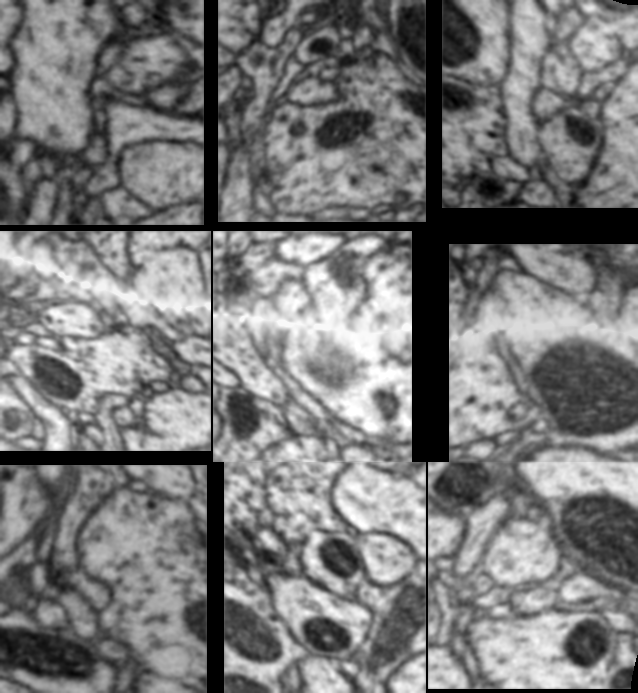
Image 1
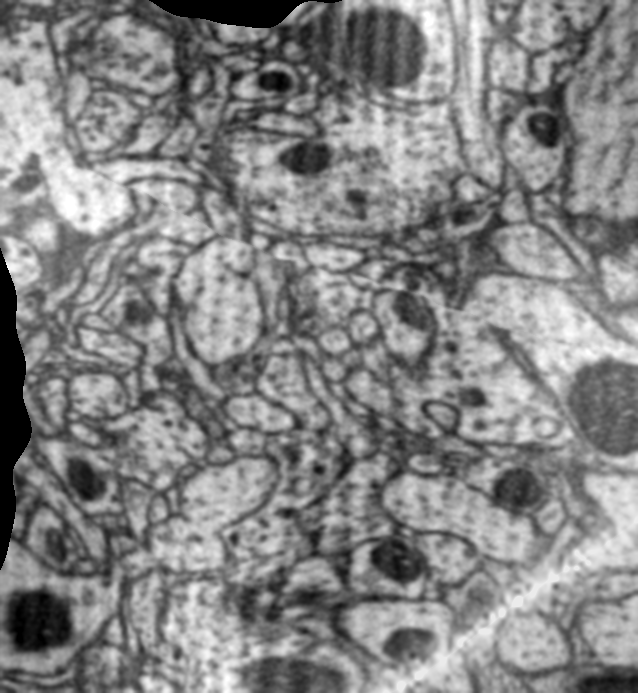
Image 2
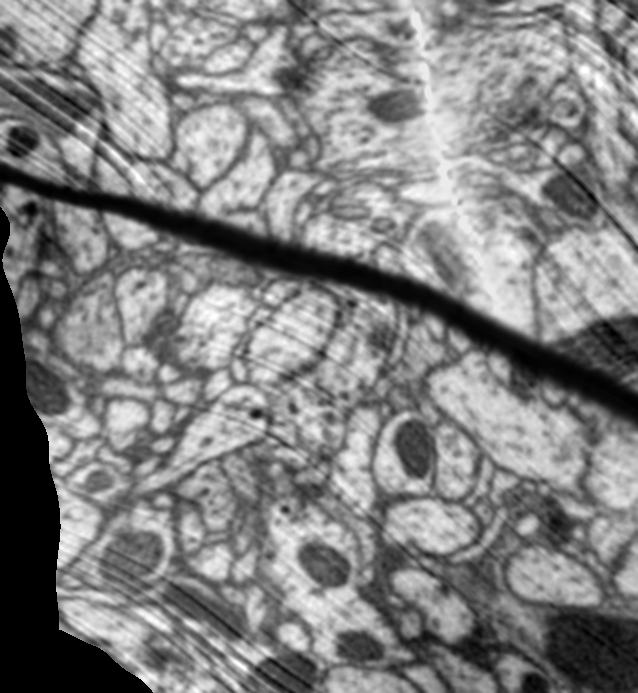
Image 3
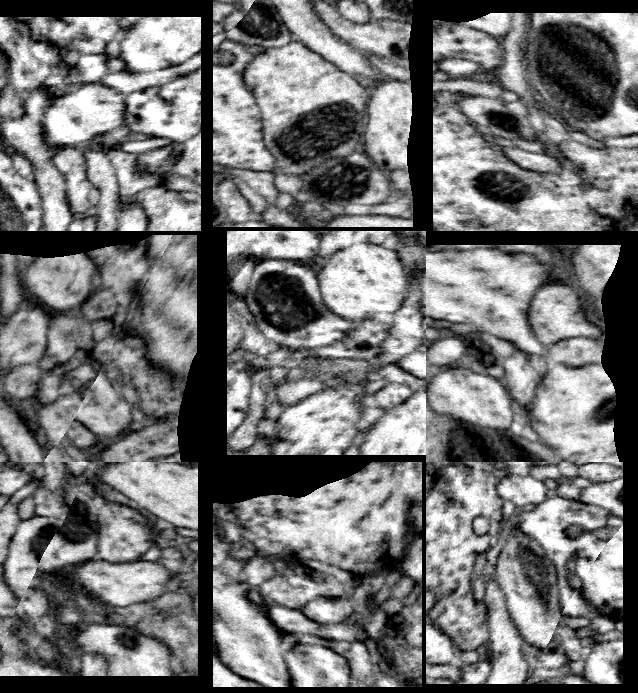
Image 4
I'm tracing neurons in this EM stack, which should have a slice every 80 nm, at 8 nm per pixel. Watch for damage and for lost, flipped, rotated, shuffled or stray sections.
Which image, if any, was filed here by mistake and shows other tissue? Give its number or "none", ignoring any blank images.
none

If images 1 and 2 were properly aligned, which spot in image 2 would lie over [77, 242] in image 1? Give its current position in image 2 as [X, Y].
[120, 300]

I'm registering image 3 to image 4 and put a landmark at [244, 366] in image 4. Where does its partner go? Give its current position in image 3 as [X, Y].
[158, 264]

